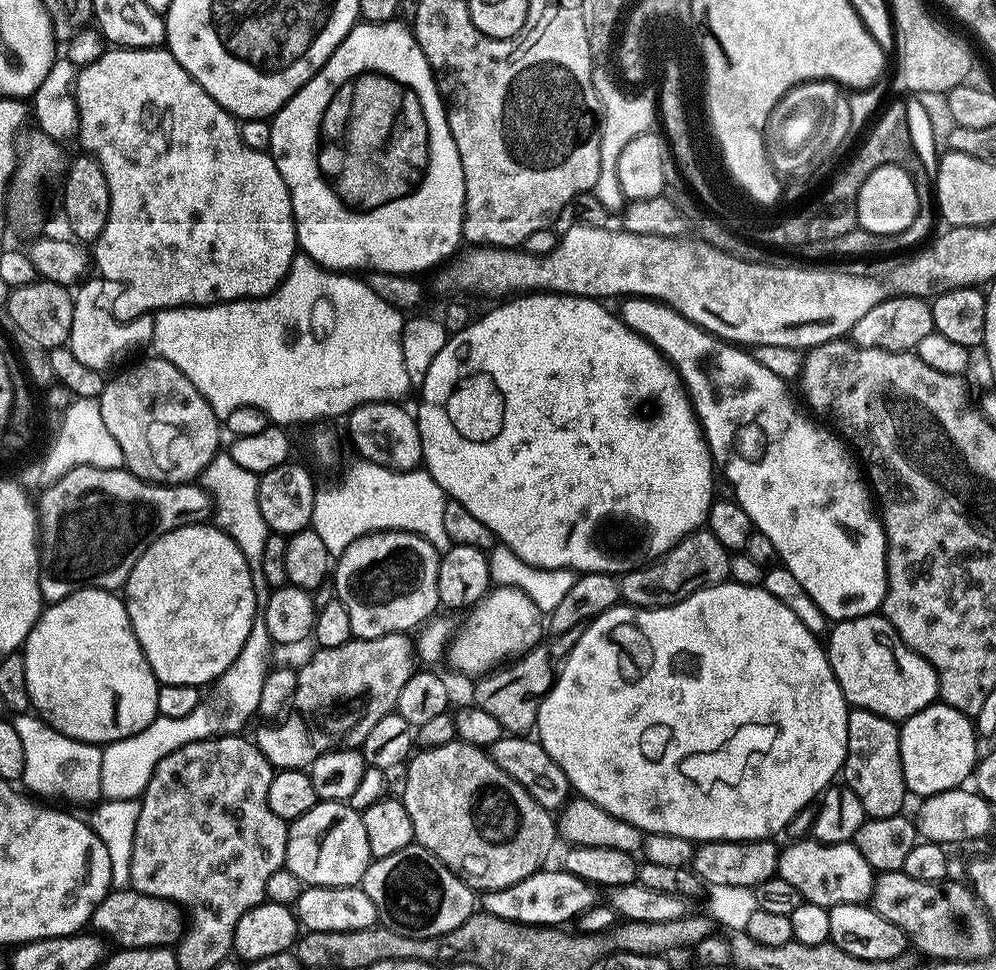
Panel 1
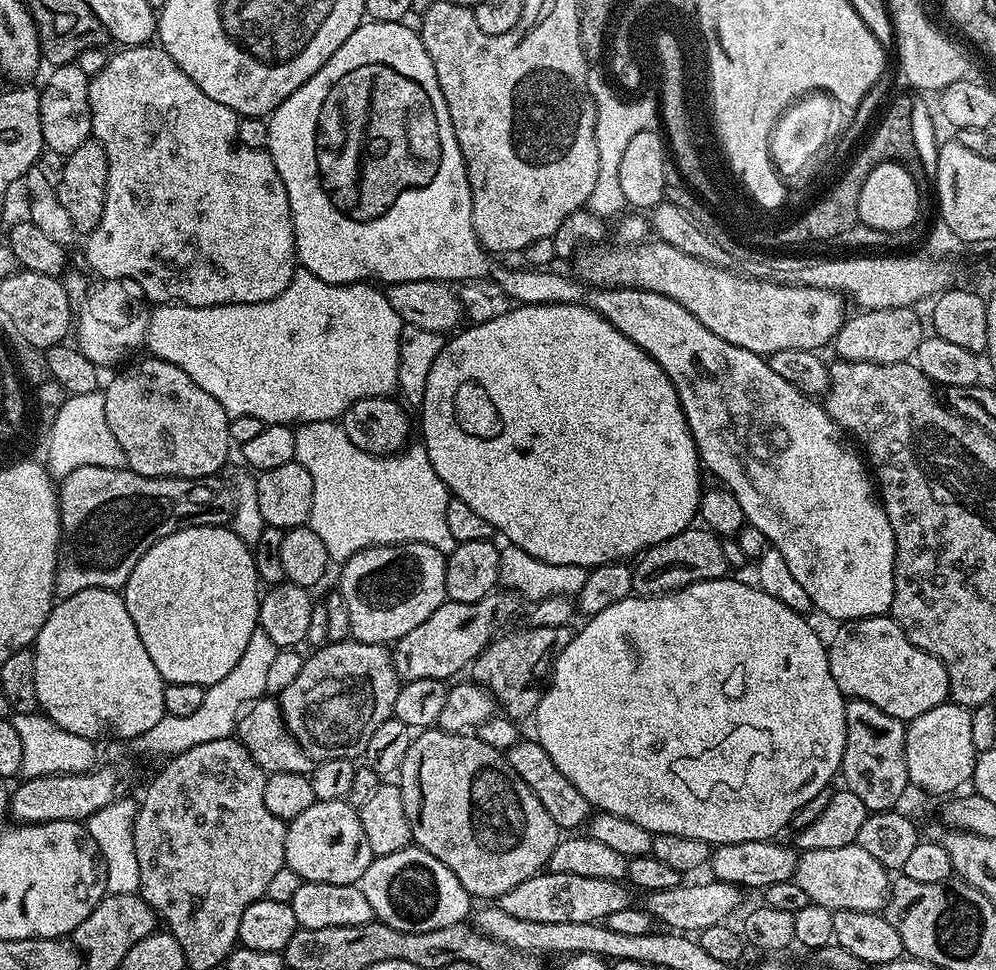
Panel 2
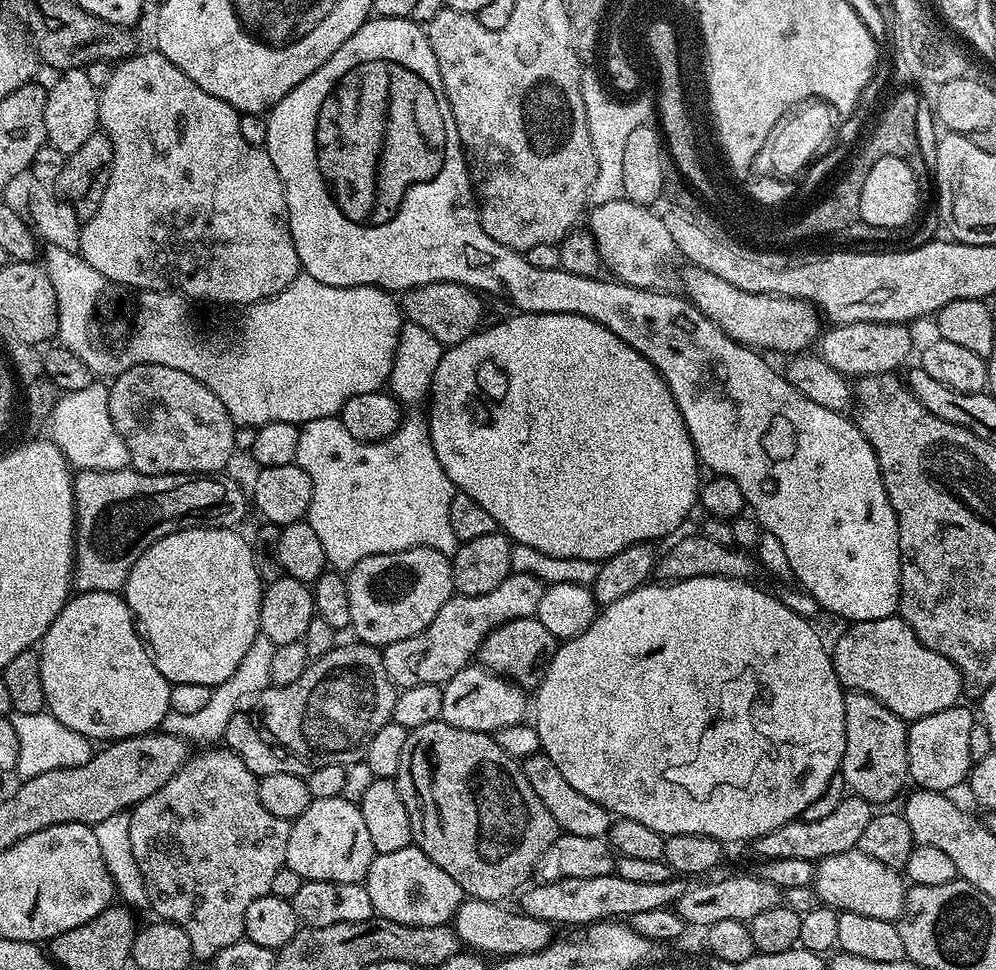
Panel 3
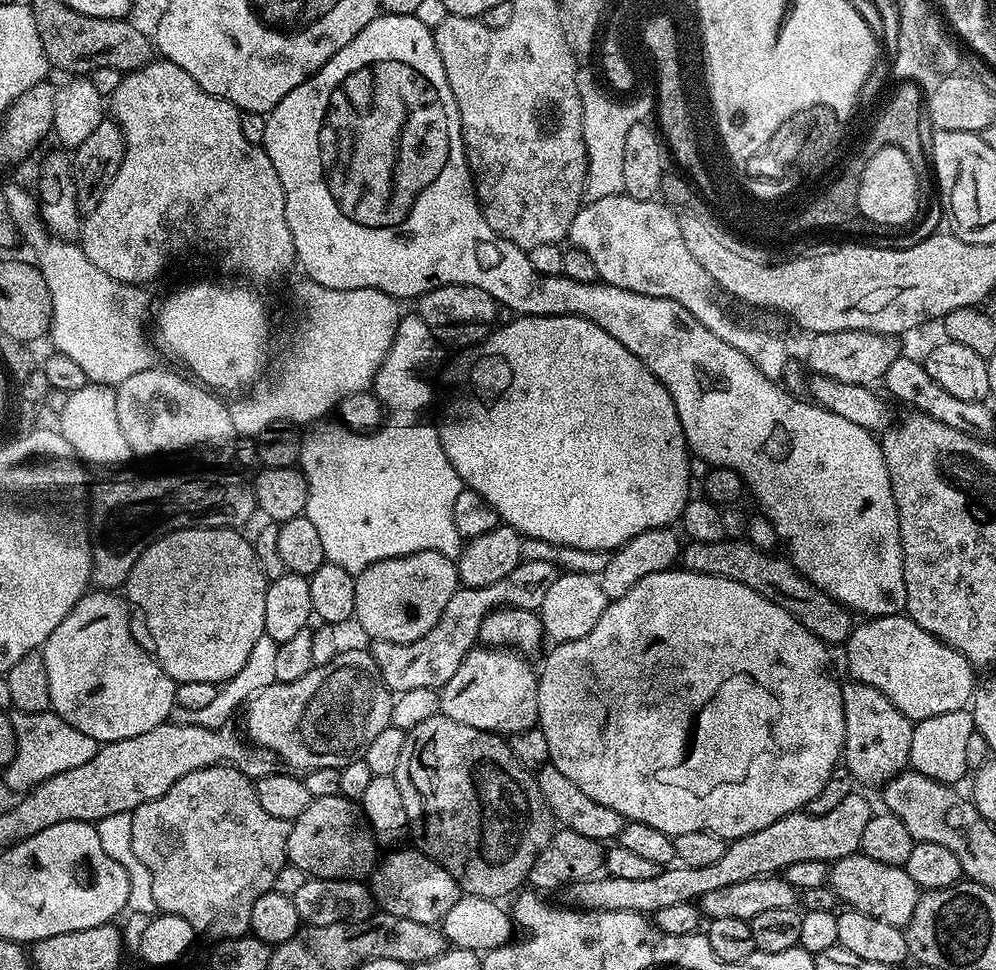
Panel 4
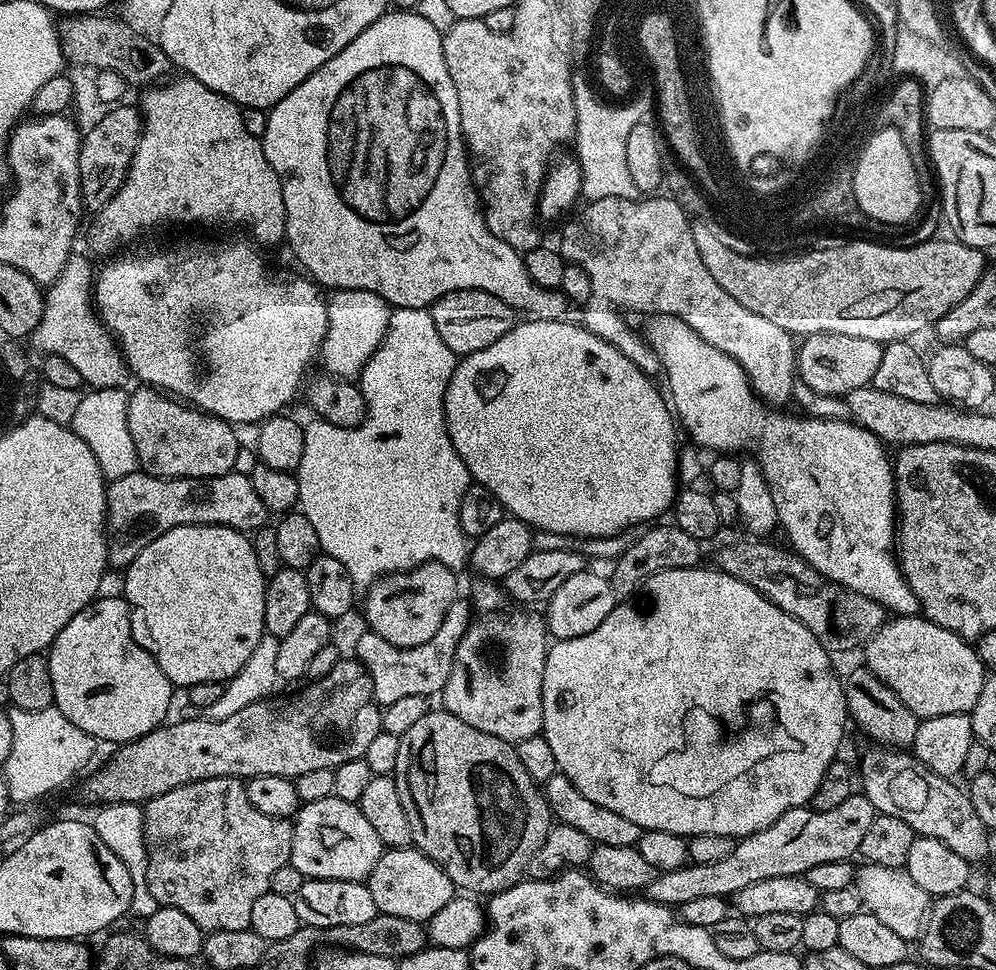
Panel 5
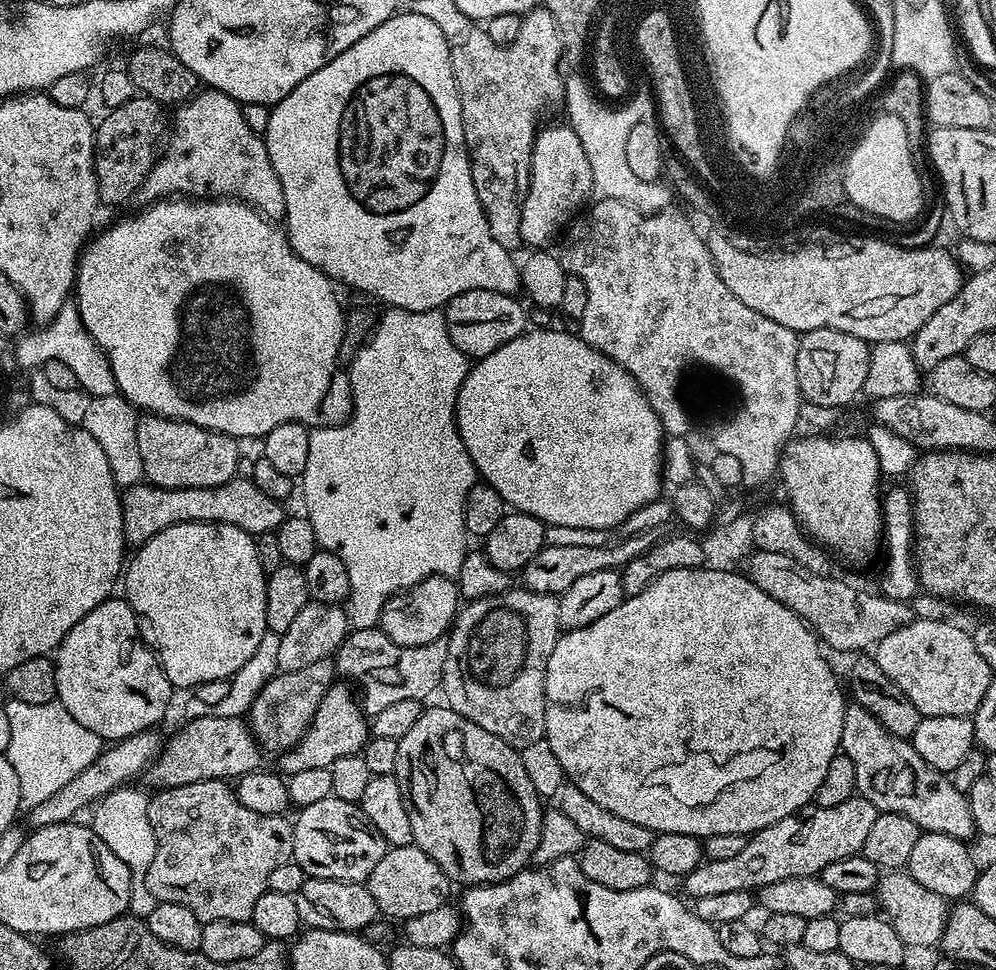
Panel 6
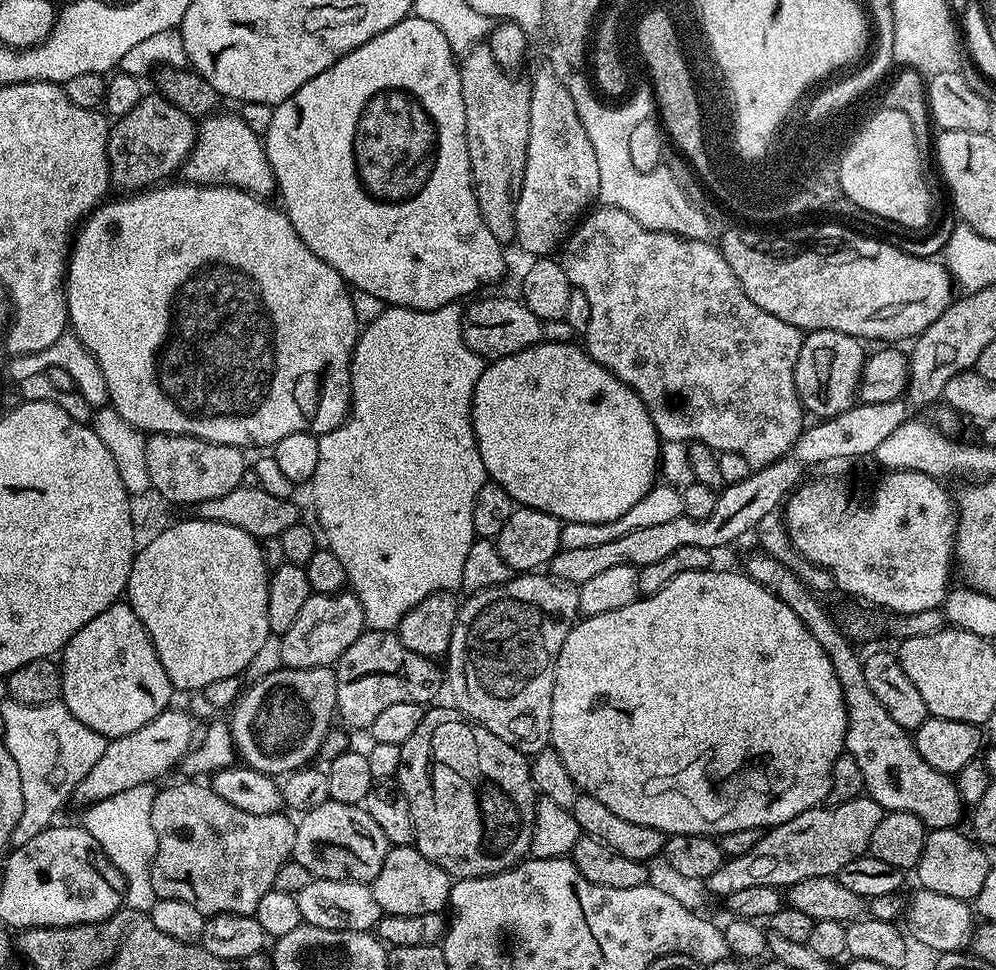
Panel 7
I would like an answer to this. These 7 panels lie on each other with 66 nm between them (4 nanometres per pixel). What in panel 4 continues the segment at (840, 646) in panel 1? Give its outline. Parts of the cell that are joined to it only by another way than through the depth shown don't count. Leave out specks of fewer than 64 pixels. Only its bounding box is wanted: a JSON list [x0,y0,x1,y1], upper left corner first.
[842,614,978,722]

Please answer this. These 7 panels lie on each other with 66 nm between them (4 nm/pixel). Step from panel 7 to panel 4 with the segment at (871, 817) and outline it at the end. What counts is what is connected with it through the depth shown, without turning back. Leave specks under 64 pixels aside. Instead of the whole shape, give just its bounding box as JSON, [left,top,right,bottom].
[566,790,874,914]

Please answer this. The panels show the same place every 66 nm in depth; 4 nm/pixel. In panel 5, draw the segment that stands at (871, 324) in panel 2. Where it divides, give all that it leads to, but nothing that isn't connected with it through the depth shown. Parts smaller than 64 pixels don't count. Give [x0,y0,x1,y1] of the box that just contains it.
[796,332,884,398]

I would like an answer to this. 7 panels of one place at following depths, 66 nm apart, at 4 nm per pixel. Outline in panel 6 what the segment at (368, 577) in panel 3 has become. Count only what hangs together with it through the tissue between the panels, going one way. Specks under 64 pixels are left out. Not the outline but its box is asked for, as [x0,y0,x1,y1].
[378,576,461,646]

